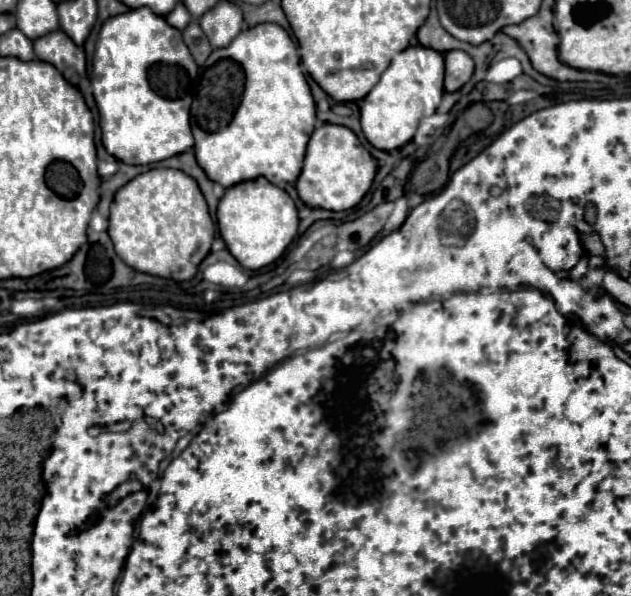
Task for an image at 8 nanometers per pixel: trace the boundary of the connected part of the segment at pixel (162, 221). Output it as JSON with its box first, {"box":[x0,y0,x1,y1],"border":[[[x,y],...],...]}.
{"box":[108,168,214,280],"border":[[[152,168],[124,184],[110,206],[108,234],[126,264],[152,276],[190,280],[210,252],[214,222],[192,176],[174,168]]]}

